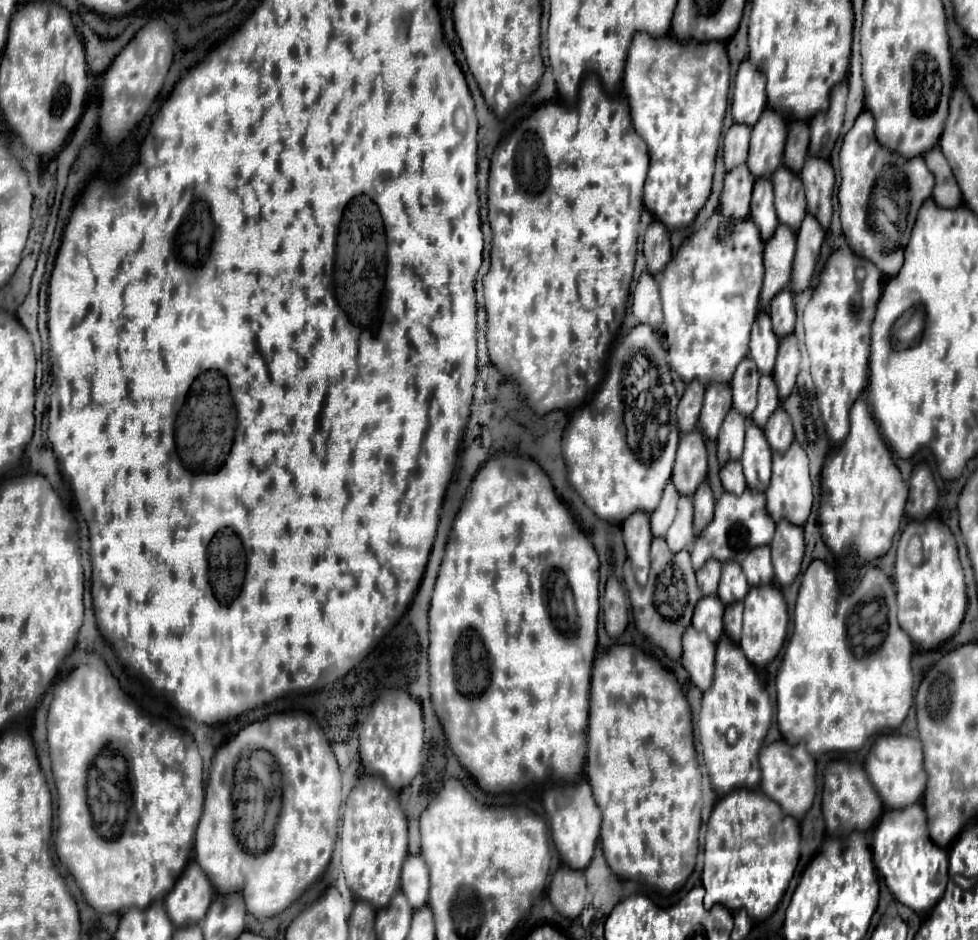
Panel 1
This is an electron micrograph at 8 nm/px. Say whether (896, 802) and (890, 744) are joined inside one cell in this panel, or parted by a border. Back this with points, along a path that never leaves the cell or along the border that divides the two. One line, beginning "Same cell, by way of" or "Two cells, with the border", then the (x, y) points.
Same cell, by way of (896, 798)

